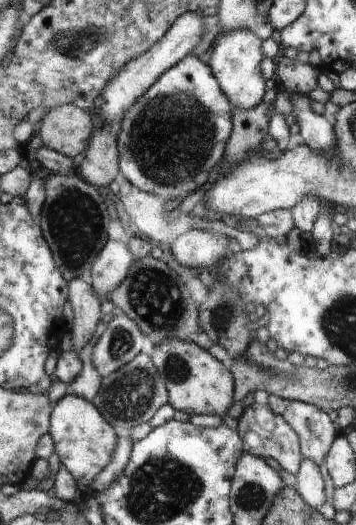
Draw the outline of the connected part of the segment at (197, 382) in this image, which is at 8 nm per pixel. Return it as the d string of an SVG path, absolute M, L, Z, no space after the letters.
M167 340L155 346L154 353L150 354L152 366L162 377L168 393L168 403L175 411L183 411L188 415L201 414L222 416L230 403L235 383L230 375L228 366L217 361L206 349L198 347L197 343L188 343L188 340Z

